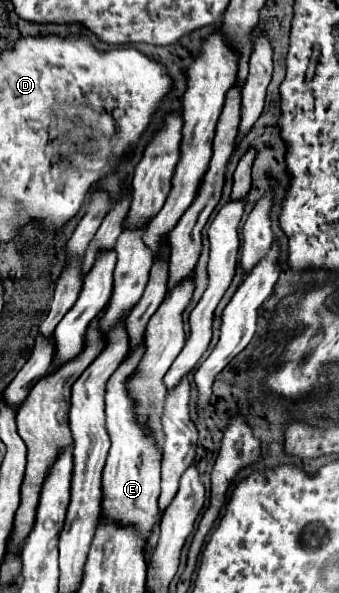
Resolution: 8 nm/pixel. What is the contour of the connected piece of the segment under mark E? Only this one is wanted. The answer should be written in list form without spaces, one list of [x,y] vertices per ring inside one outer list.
[[[145,341],[139,343],[133,353],[125,359],[125,363],[113,373],[109,379],[107,395],[105,395],[105,415],[107,415],[107,431],[111,437],[109,457],[103,469],[103,491],[105,491],[105,513],[111,521],[121,521],[127,525],[135,525],[145,537],[153,523],[157,521],[157,495],[159,495],[159,473],[163,451],[145,421],[137,415],[137,403],[129,395],[129,379],[137,371],[145,355]]]

